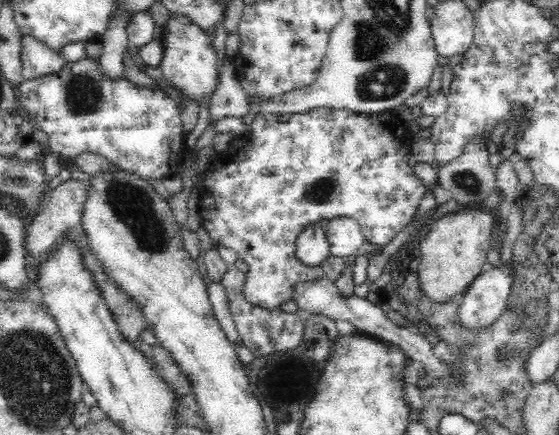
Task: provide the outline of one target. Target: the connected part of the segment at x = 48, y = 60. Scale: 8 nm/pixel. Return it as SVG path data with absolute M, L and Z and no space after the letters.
M23 35L23 81L58 75L66 63L55 49L44 42L34 39L32 35Z

